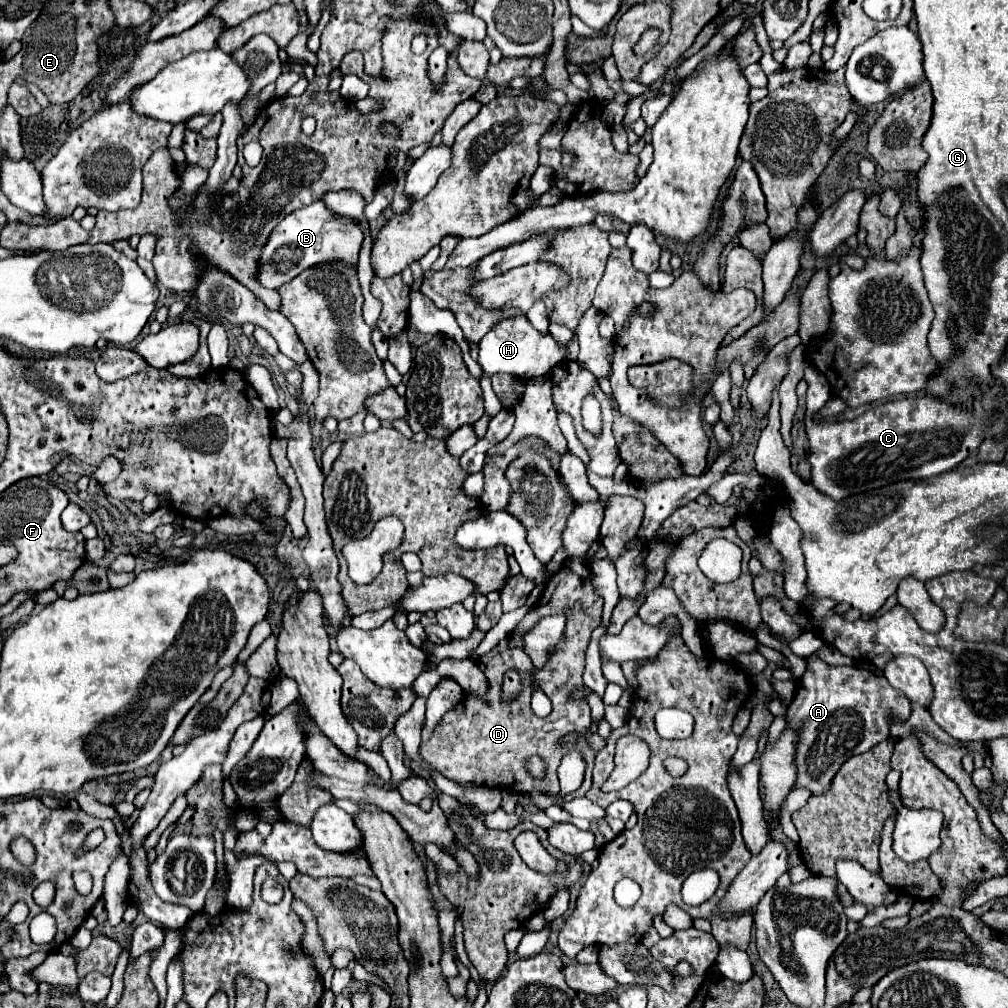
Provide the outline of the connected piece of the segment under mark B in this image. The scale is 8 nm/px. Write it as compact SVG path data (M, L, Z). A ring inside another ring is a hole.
M313 202L311 206L303 206L287 214L271 232L269 242L261 250L257 282L265 288L277 290L279 286L291 282L299 272L309 266L329 262L329 260L343 260L347 264L357 264L359 248L363 242L363 232L353 218L345 218L333 214L325 208L323 202Z

